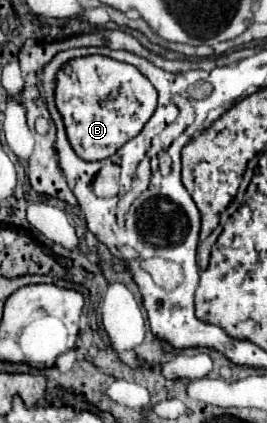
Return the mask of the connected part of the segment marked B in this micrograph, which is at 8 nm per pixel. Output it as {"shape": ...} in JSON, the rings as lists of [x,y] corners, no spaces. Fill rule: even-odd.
{"shape":[[[85,56],[59,70],[55,102],[75,154],[93,162],[113,156],[125,142],[143,130],[157,108],[157,92],[135,66],[105,56]],[[115,88],[119,96],[109,100],[109,92]]]}

